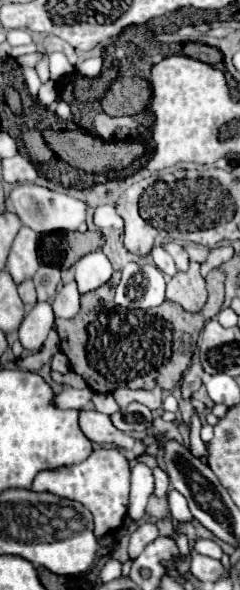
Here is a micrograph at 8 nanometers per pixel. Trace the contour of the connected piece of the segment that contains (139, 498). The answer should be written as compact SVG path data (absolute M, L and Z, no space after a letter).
M139 463L131 471L131 497L129 497L129 517L141 519L145 515L147 499L153 495L153 473L147 465Z

